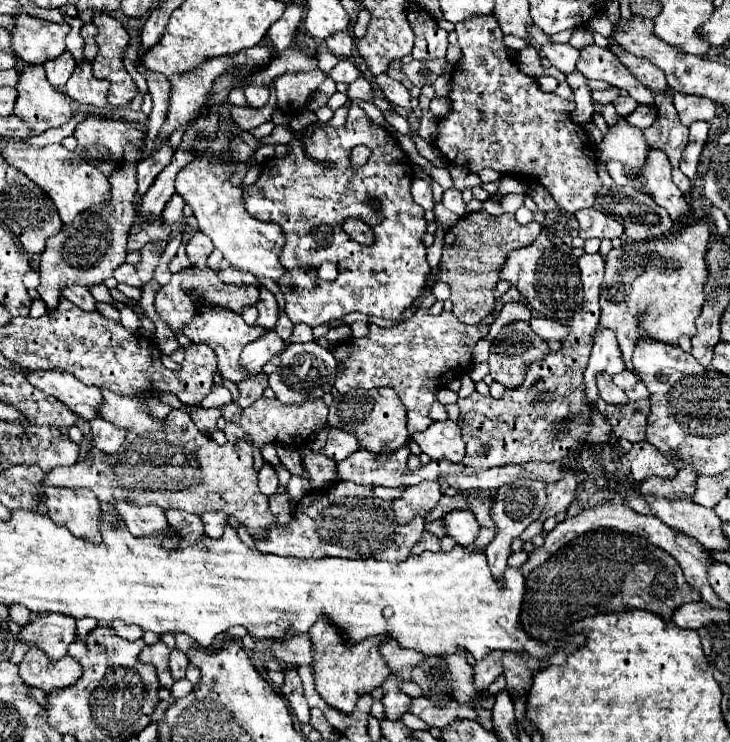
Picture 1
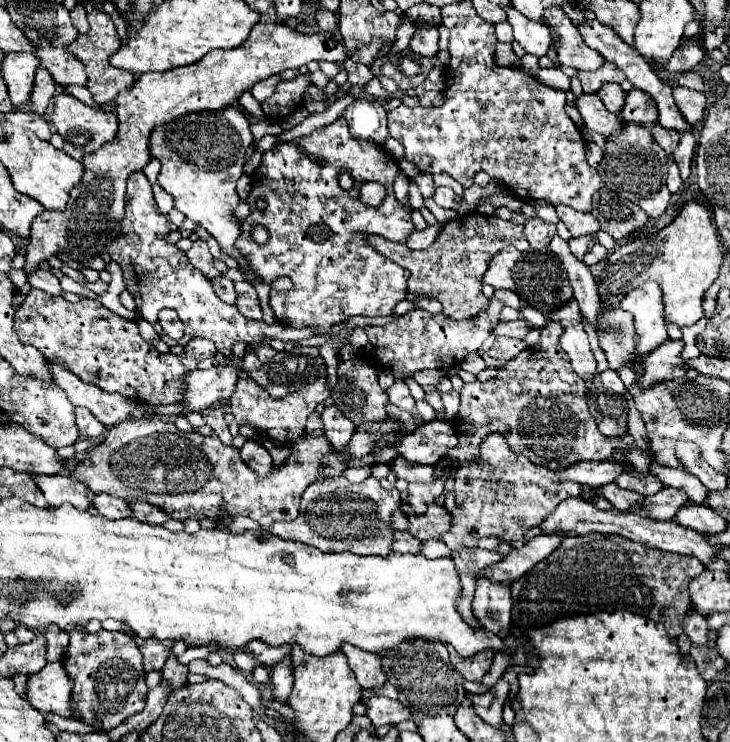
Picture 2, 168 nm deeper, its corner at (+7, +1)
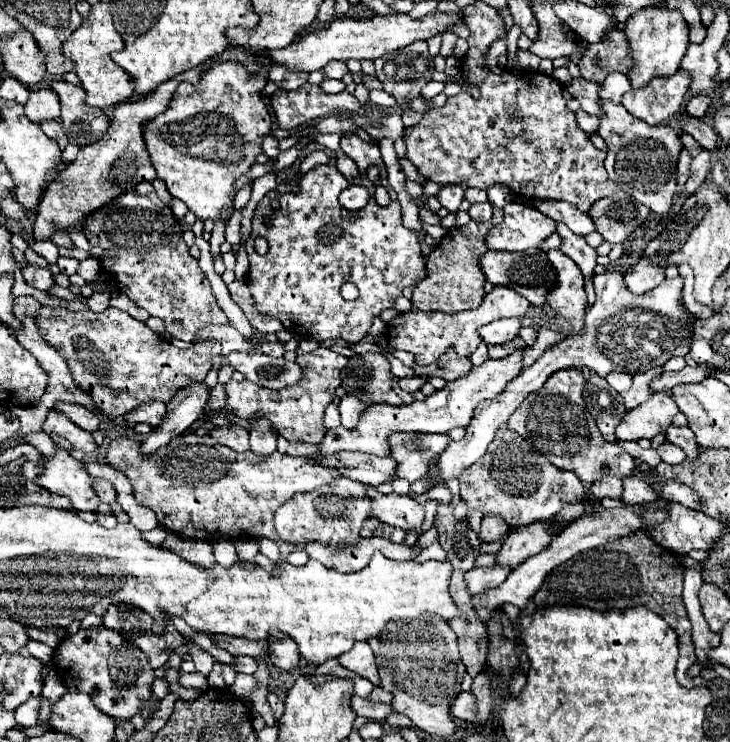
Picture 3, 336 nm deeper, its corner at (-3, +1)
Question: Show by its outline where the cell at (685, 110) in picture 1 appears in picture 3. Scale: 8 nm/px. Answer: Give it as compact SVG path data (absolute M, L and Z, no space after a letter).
M702 94L692 96L692 98L688 100L688 112L690 112L694 118L702 118L702 116L706 114L708 106L710 106L710 98L708 98L708 96L702 96Z

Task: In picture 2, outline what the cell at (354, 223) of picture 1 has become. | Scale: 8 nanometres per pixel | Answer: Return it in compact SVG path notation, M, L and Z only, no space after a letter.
M468 212L458 220L442 226L436 242L426 250L410 250L406 244L394 244L376 234L366 234L366 242L376 248L382 256L392 258L396 264L410 270L408 290L414 294L428 294L442 302L444 314L452 320L470 320L488 310L488 298L482 294L482 276L488 264L500 248L516 244L518 250L528 250L524 238L524 226L504 222L498 216L484 216L478 212Z

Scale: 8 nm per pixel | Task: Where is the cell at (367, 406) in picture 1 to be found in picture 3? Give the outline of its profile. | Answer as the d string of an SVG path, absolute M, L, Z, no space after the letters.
M380 352L352 356L346 368L342 368L342 388L370 406L378 402L402 404L400 396L392 390L392 378L390 362Z

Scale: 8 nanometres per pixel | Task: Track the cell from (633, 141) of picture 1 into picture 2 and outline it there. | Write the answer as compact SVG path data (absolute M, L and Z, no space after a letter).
M584 94L576 98L576 108L584 120L584 126L590 130L596 130L604 138L616 136L616 132L620 132L620 128L624 126L620 116L608 112L596 94L592 96Z

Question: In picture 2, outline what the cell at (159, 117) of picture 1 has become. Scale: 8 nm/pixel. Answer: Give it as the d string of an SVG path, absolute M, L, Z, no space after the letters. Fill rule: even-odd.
M134 172L128 178L128 192L126 192L126 214L124 214L124 224L122 224L122 232L120 238L116 238L112 244L108 244L108 252L112 256L114 262L118 262L122 266L124 272L124 282L128 292L134 296L136 302L136 310L138 314L148 320L154 328L158 328L156 332L160 334L160 338L172 346L172 344L182 344L186 346L192 338L200 336L200 338L208 338L210 342L216 344L218 352L228 358L232 354L232 346L236 342L244 342L248 345L261 343L268 338L278 338L282 342L288 340L304 340L304 338L312 338L318 332L314 332L314 328L292 328L292 326L284 326L284 324L266 324L264 320L248 320L244 318L236 306L224 304L218 294L214 292L212 284L208 278L202 276L202 272L198 272L196 268L190 266L190 262L186 260L184 252L178 250L176 246L170 246L164 242L164 236L170 232L170 222L164 214L160 214L154 196L152 196L152 186L148 182L148 178L144 176L144 172ZM162 308L174 308L180 316L180 320L184 322L184 336L180 340L172 340L168 334L162 332L160 322L158 322L158 314Z

